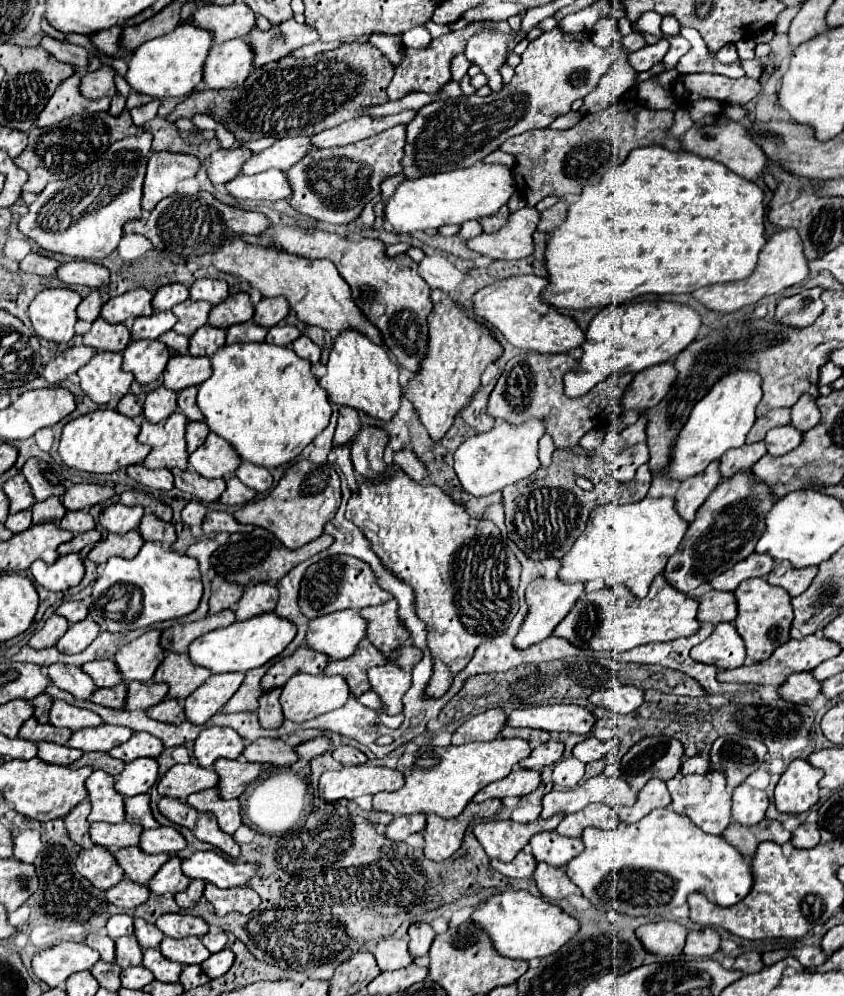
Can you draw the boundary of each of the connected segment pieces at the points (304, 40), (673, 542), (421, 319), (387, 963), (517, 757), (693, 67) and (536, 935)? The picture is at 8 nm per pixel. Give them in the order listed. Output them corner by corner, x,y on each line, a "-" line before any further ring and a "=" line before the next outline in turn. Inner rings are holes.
286,20
278,28
272,26
272,30
268,32
254,28
248,38
252,40
252,48
256,50
256,66
264,66
278,58
284,58
294,48
318,42
320,34
312,32
310,24
296,24
294,20
=
646,496
644,500
626,506
622,504
596,506
586,524
586,530
578,536
572,550
562,558
562,568
558,572
558,578
564,582
583,582
586,593
598,590
598,580
602,579
606,586
628,586
632,594
644,598
650,590
654,576
664,572
668,558
678,550
686,530
688,530
688,522
678,514
674,498
=
270,226
264,236
256,240
256,236
244,236
244,240
252,244
272,244
290,254
298,254
304,258
328,258
336,264
338,272
352,288
352,298
358,308
366,314
366,318
380,330
386,350
394,354
398,364
412,374
418,374
422,360
428,352
428,322
426,316
432,310
430,286
418,276
418,264
408,254
398,254
390,258
386,254
386,246
380,240
362,238
358,242
348,240
346,236
322,232
322,230
304,230
298,226
-
372,302
380,302
386,306
382,316
372,314
=
386,938
378,942
374,956
380,970
400,970
412,964
412,958
408,954
408,944
398,938
=
494,738
490,742
468,742
462,746
420,746
414,754
402,754
398,760
398,770
406,774
404,788
396,792
378,792
374,796
374,810
390,812
394,816
402,814
438,814
442,818
458,816
466,804
474,798
478,790
488,786
494,780
508,776
514,766
530,756
532,748
528,740
520,738
=
680,26
680,34
692,44
692,50
688,54
684,54
680,58
680,62
676,64
678,74
690,74
690,72
709,72
728,76
729,78
737,79
744,76
739,61
732,64
720,64
716,60
716,56
706,48
702,36
698,30
694,28
686,28
=
506,890
502,894
490,896
486,902
474,908
470,922
480,926
488,934
498,954
518,960
544,958
548,954
554,954
578,930
576,918
560,910
556,904
550,904
544,898
536,898
526,890

